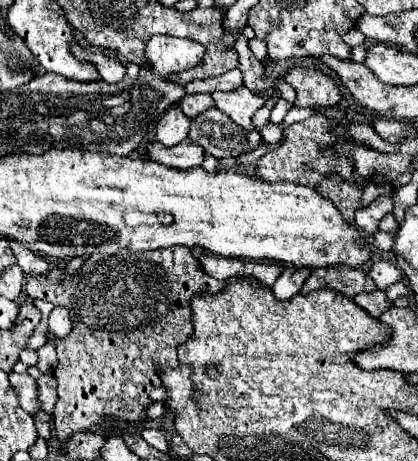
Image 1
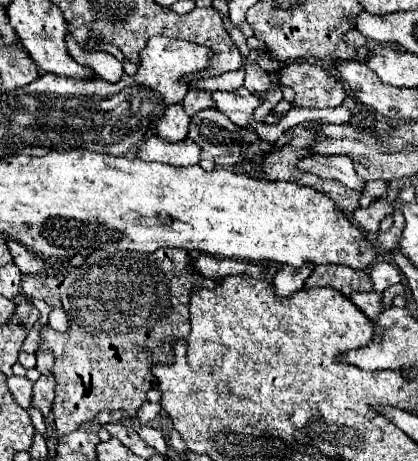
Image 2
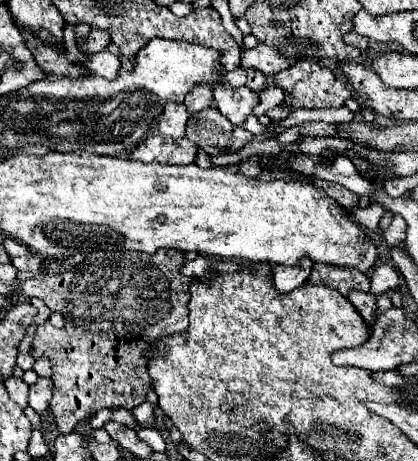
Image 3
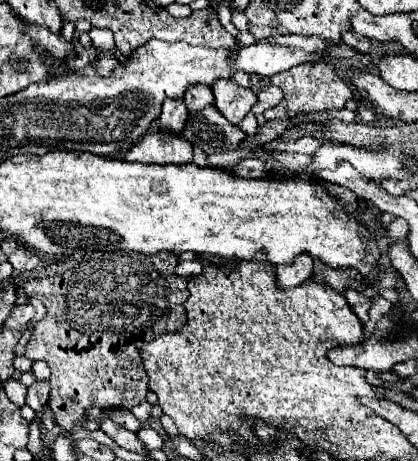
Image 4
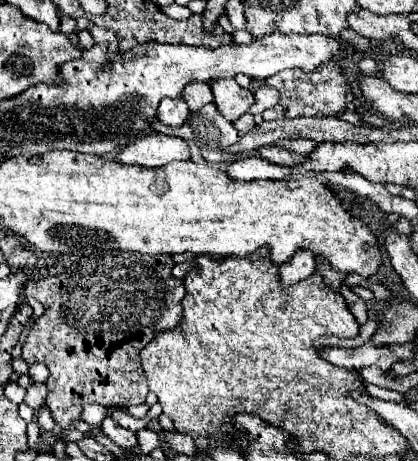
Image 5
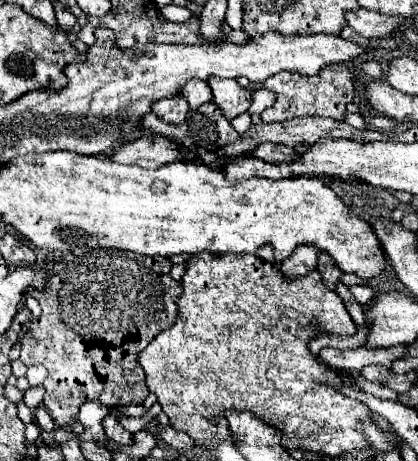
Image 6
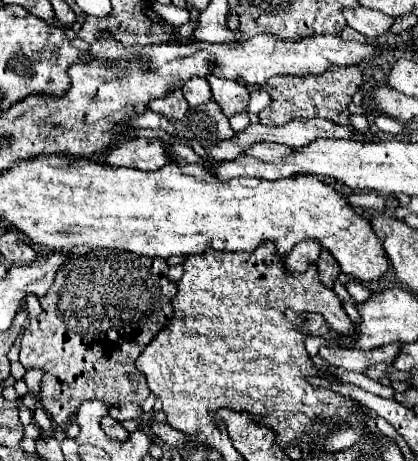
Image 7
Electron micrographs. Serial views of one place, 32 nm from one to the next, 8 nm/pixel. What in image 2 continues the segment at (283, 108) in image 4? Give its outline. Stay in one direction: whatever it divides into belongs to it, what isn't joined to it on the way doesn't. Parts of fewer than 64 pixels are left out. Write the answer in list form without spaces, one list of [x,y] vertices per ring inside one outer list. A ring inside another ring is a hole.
[[[290,64],[280,72],[280,84],[290,86],[296,92],[292,106],[306,106],[306,108],[326,108],[326,106],[340,106],[346,98],[342,84],[322,70],[320,66],[312,64]]]

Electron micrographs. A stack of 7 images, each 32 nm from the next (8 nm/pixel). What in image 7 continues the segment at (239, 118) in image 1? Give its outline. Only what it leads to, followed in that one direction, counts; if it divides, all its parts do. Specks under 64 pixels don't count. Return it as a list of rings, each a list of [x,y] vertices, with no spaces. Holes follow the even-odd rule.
[[[208,76],[208,84],[212,88],[214,100],[220,104],[222,112],[232,118],[238,112],[244,112],[248,108],[250,100],[250,90],[236,80],[226,80],[218,76]]]

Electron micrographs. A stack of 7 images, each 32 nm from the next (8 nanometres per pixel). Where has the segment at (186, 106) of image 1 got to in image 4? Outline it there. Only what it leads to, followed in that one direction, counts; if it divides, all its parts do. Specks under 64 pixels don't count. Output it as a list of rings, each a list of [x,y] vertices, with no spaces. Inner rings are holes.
[[[194,84],[184,94],[184,104],[188,106],[188,112],[198,112],[200,108],[206,108],[212,102],[214,102],[214,94],[206,84]]]

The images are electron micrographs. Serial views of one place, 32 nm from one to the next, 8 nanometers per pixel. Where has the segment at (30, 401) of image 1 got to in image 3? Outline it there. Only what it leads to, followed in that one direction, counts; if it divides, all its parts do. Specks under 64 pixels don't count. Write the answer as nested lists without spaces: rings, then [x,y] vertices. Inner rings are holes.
[[[8,378],[6,380],[6,390],[10,394],[10,398],[18,404],[18,406],[28,406],[28,392],[30,392],[30,384],[26,384],[22,378]]]

